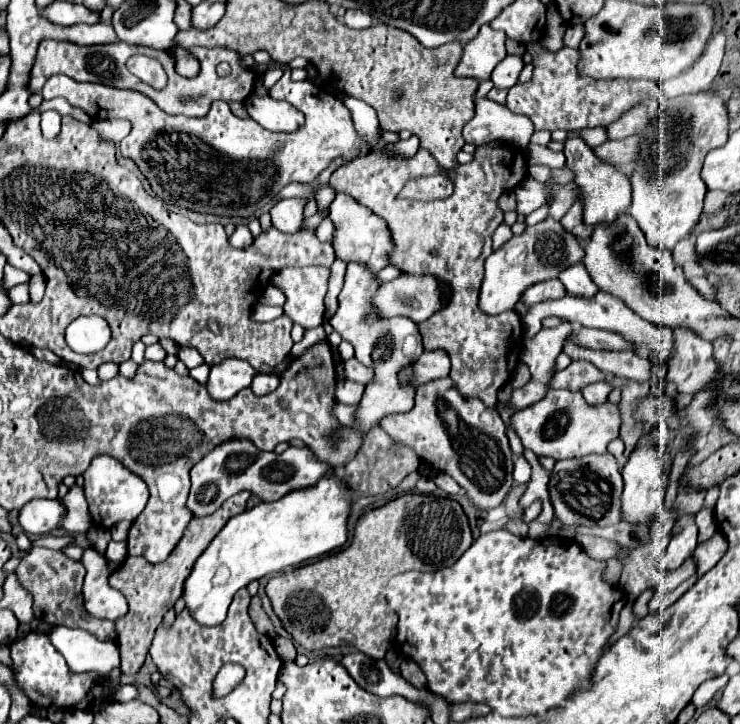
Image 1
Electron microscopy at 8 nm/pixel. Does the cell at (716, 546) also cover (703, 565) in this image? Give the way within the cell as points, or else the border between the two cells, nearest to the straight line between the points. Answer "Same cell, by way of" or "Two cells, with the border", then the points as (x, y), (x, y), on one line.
Same cell, by way of (712, 556)

